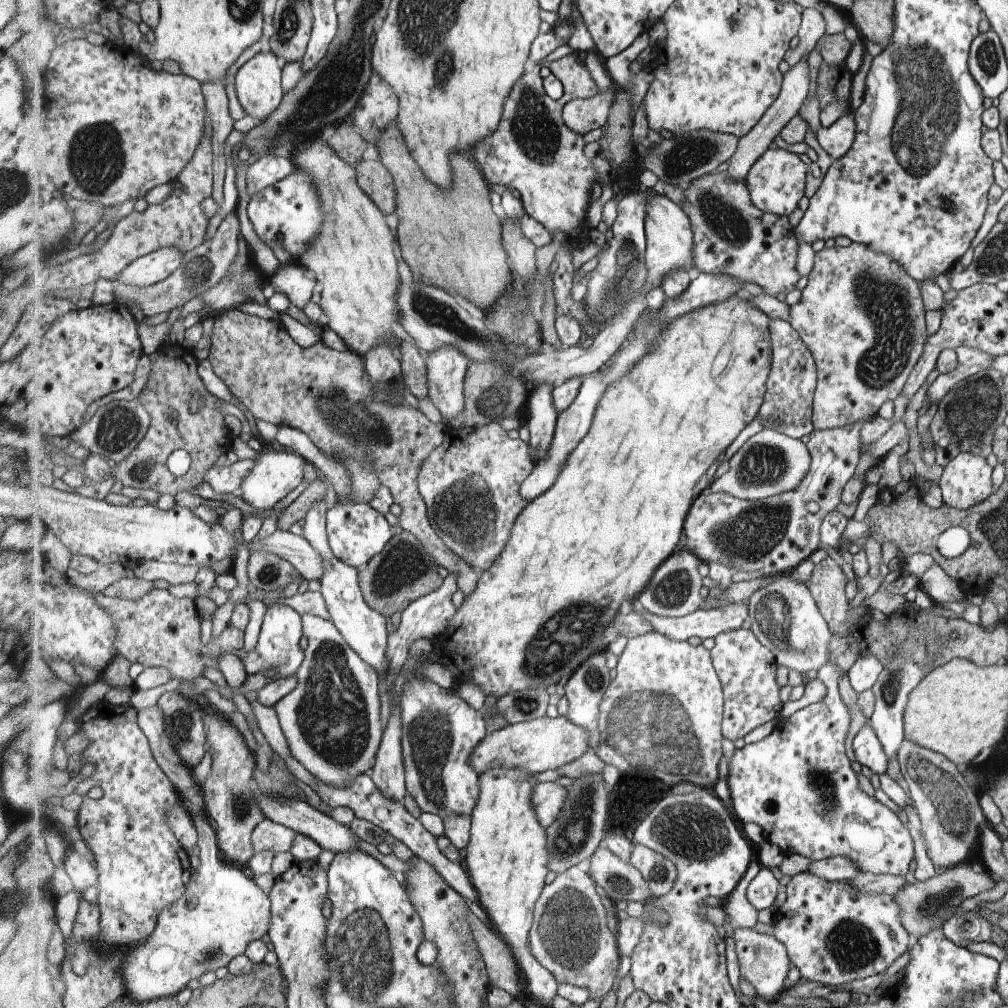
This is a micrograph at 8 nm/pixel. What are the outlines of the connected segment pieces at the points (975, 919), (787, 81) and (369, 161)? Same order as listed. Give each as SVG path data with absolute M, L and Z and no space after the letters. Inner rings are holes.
M975 910L953 913L941 928L943 936L959 947L969 942L990 942L993 939L991 924Z
M805 58L805 60L797 64L797 66L792 66L784 74L781 94L775 100L773 106L765 112L765 116L761 118L761 122L749 134L740 137L739 148L737 148L737 152L733 154L728 163L727 172L731 174L731 178L746 180L753 165L773 146L773 140L779 136L779 132L799 114L801 106L809 98L809 88L811 88L811 70L809 70L809 62Z
M369 155L356 164L358 181L363 190L379 205L383 214L395 214L398 192L395 179L380 157Z

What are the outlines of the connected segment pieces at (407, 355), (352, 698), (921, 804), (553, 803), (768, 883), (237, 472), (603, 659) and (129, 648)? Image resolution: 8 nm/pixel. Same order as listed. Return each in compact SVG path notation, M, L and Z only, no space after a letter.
M407 340L403 341L398 355L401 359L406 388L419 400L429 397L429 387L426 362L417 347L407 343Z
M303 614L302 621L308 647L305 660L296 674L299 686L274 707L287 737L292 757L321 782L345 788L351 786L357 776L371 773L384 737L380 676L375 666L371 666L355 652L333 621L329 622L315 614Z
M903 739L896 756L909 799L920 821L926 855L931 863L943 869L961 861L973 861L978 854L977 826L979 822L988 824L981 815L977 792L967 786L955 764L941 753Z
M555 781L539 783L533 790L533 804L537 810L537 818L545 828L549 828L559 818L569 793L568 789L557 785Z
M760 866L756 876L757 878L749 885L748 898L761 912L765 908L772 908L771 906L777 902L777 894L781 887L771 867Z
M238 460L230 466L219 467L215 464L209 474L205 474L205 481L212 487L217 494L232 494L235 490L241 488L243 480L249 476L253 470L254 460Z
M606 650L593 654L589 660L585 660L579 668L569 675L563 685L565 697L569 702L568 718L571 722L587 728L591 732L591 747L597 748L601 742L601 729L599 728L599 714L603 696L609 690L611 684L611 676L609 676L610 666L608 664L609 654Z
M151 589L149 594L137 600L123 600L123 598L111 600L109 612L111 616L115 616L115 622L119 624L119 635L116 638L119 638L120 654L127 656L127 660L131 662L141 662L145 669L149 667L169 668L173 678L195 682L199 676L203 676L207 662L209 666L217 666L219 654L207 654L207 646L201 642L201 620L199 620L194 601L191 597L177 598L169 590L159 589Z

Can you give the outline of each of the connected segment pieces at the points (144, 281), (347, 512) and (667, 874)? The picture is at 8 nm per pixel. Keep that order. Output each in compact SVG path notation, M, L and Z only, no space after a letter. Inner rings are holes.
M160 248L129 264L115 282L123 288L157 284L172 276L183 264L183 258L184 254L179 248Z
M338 502L328 511L327 530L333 554L345 564L358 570L367 566L381 554L393 538L393 526L387 522L382 512L375 510L369 503L343 504Z
M636 845L629 861L641 870L655 898L667 896L675 888L679 872L677 864L670 857L648 846Z

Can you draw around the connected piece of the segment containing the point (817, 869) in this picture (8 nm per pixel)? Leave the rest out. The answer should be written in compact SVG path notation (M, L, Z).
M834 856L826 859L811 861L809 872L817 874L819 878L825 878L831 882L850 881L857 878L864 871L847 856Z

